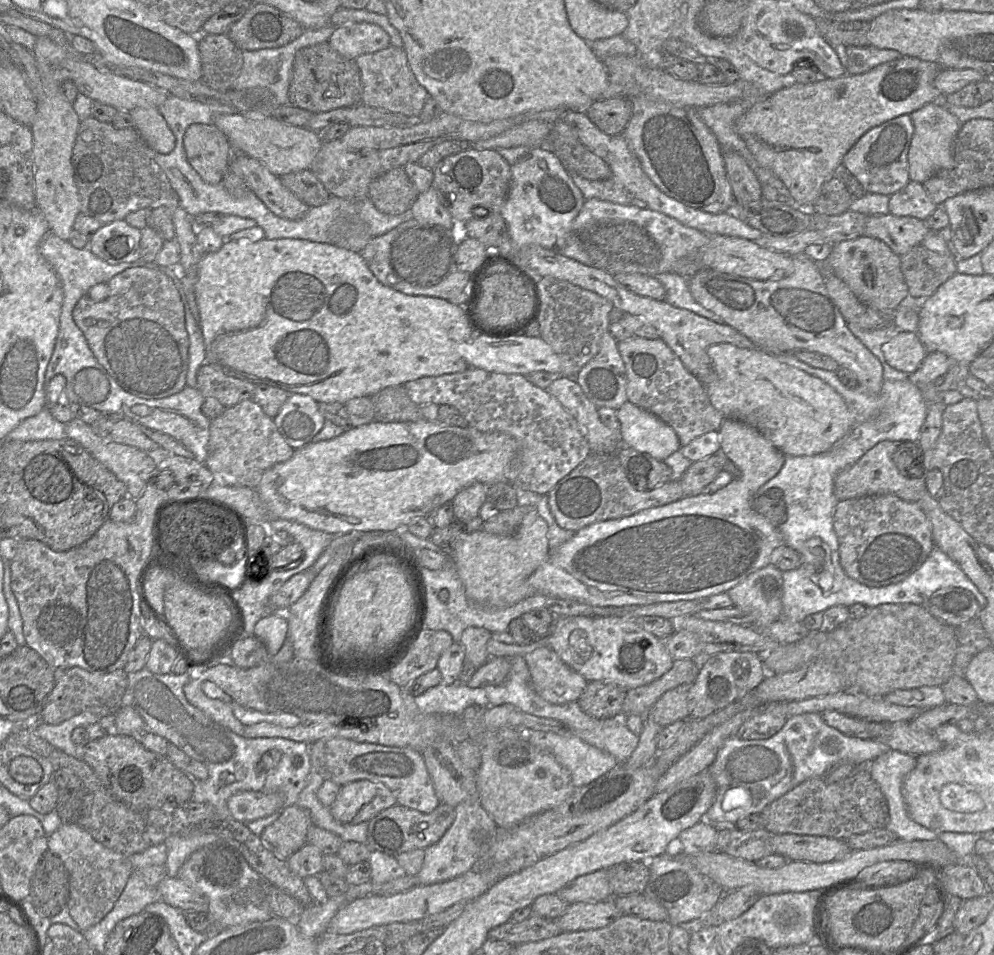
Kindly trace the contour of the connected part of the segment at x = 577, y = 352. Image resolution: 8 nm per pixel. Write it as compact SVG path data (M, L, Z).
M552 277L538 280L541 308L538 317L540 337L546 341L560 360L560 375L574 378L583 366L588 363L600 349L600 340L604 333L609 332L610 324L616 319L616 310L612 302L595 292L583 289L567 281Z

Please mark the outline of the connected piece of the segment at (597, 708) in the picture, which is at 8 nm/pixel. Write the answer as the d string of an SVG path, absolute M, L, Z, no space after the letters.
M589 681L577 700L588 715L597 719L621 716L627 689L608 681Z

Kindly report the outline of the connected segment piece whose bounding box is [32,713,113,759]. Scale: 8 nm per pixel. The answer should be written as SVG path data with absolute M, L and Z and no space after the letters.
M81 713L59 724L40 723L32 730L35 735L47 741L50 745L75 758L81 758L81 747L72 740L71 735L75 728L100 723L113 733L113 716L99 717L92 713Z

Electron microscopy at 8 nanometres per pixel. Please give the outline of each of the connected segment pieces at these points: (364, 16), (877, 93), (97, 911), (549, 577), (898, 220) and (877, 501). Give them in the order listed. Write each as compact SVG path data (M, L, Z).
M339 7L331 17L331 24L336 28L357 22L368 22L382 27L390 37L390 44L403 48L403 41L399 31L391 24L386 14L379 14L363 9Z
M901 56L898 59L880 64L863 74L852 75L846 73L839 78L822 78L811 84L789 83L783 89L755 103L752 107L747 109L747 111L737 119L735 131L746 142L748 149L753 154L756 162L761 167L770 170L784 183L797 205L802 208L810 209L819 197L823 184L834 176L836 170L842 166L844 156L867 131L900 115L911 114L929 103L943 101L943 97L934 86L934 80L942 69L946 68L941 68L935 62L925 61L916 57Z
M77 822L62 823L47 838L48 850L57 855L69 873L70 896L67 908L80 931L98 924L114 907L133 871L129 856L96 841Z
M725 419L720 433L721 453L741 472L737 479L714 493L702 492L674 502L644 509L630 516L589 524L574 535L529 576L534 594L571 599L592 606L642 606L680 600L704 600L728 592L751 573L771 564L773 551L783 545L779 527L752 507L757 490L781 470L786 456L757 429L738 420Z
M887 213L869 216L862 236L883 241L895 254L902 256L922 244L929 232L925 220Z
M892 494L838 501L834 530L842 568L849 577L870 587L903 581L920 568L935 547L930 521L920 505Z

